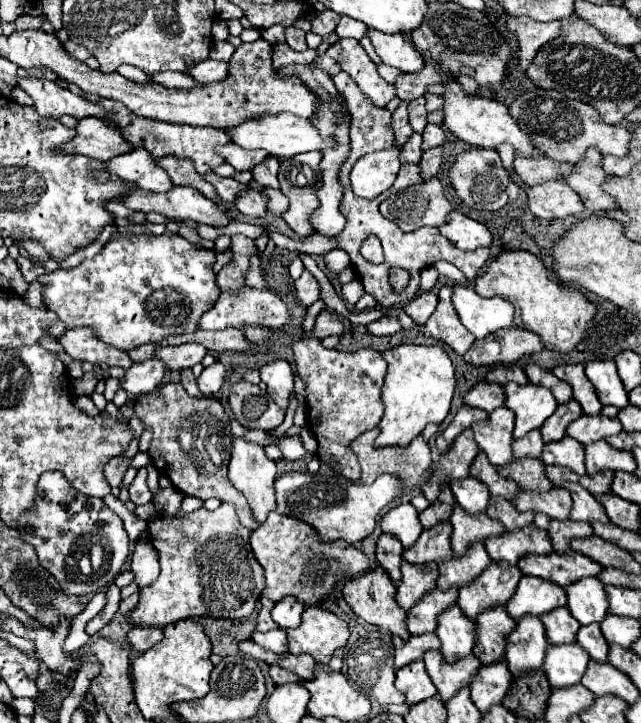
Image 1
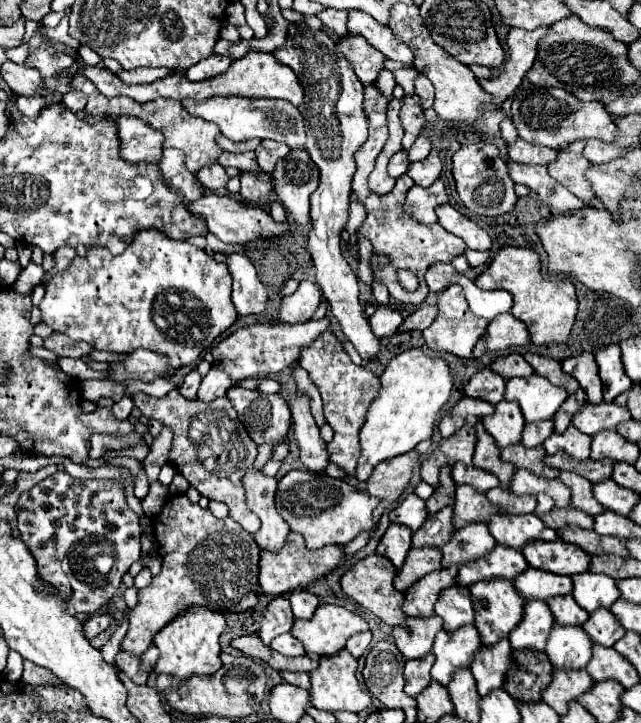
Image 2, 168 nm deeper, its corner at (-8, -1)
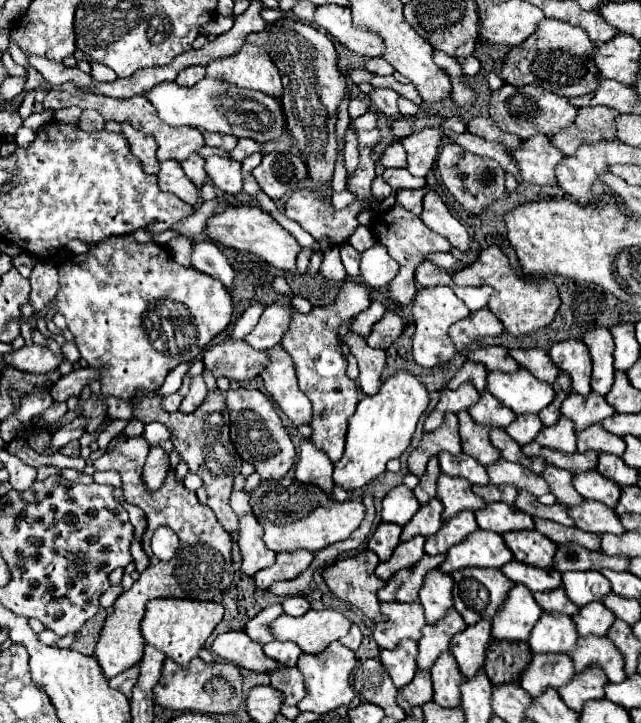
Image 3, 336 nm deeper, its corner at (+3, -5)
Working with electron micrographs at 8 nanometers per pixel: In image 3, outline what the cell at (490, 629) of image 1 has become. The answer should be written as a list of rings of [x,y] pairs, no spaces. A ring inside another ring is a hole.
[[[461,568],[453,576],[453,600],[455,610],[467,624],[475,624],[481,618],[491,620],[505,600],[505,594],[515,586],[497,568]]]

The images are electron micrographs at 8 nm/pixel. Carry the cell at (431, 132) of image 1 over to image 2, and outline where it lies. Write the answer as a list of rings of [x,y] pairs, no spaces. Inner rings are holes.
[[[420,134],[416,138],[416,142],[412,144],[412,148],[408,150],[408,158],[412,162],[418,162],[418,160],[424,160],[432,150],[432,138],[428,134]]]

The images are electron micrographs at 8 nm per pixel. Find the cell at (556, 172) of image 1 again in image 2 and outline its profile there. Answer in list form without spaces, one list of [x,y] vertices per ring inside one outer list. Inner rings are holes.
[[[518,138],[516,144],[508,146],[508,156],[510,156],[510,160],[514,160],[518,164],[540,164],[540,166],[546,166],[546,164],[556,160],[558,152],[550,150],[550,148],[544,148],[544,146],[530,144],[530,142]]]

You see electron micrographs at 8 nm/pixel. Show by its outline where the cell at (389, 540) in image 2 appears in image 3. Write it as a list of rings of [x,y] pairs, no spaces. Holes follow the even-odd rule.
[[[381,522],[375,530],[375,534],[369,538],[367,546],[369,546],[369,550],[373,550],[379,556],[381,562],[385,562],[385,560],[389,560],[389,556],[393,554],[397,544],[401,542],[399,534],[401,534],[401,526]]]

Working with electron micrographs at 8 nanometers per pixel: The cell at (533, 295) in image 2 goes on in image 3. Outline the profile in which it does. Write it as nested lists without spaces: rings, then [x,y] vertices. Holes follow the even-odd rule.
[[[489,246],[479,252],[479,258],[471,264],[465,266],[463,270],[453,272],[453,282],[459,286],[491,286],[493,294],[489,298],[489,308],[493,314],[503,322],[505,330],[513,336],[525,336],[535,332],[537,328],[549,324],[555,318],[555,312],[561,304],[557,286],[549,280],[521,280],[519,276],[513,274],[507,256],[501,252],[499,246]]]

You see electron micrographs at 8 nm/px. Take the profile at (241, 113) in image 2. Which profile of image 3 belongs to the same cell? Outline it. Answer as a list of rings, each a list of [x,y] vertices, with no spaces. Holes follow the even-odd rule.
[[[203,78],[191,88],[183,88],[177,82],[163,82],[145,92],[145,98],[155,106],[159,118],[169,126],[201,126],[211,132],[233,134],[237,138],[253,138],[255,142],[277,140],[285,126],[283,110],[275,98],[215,78]]]

